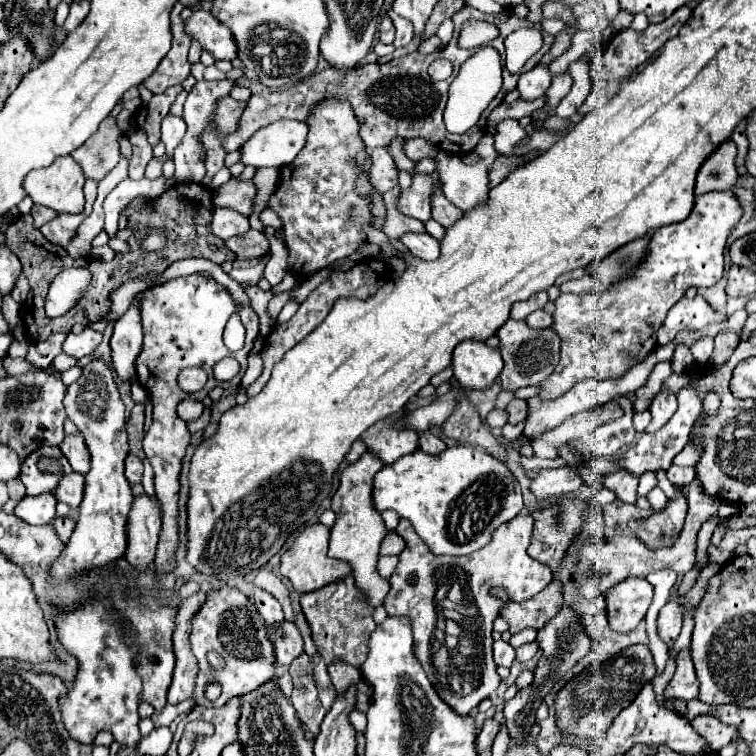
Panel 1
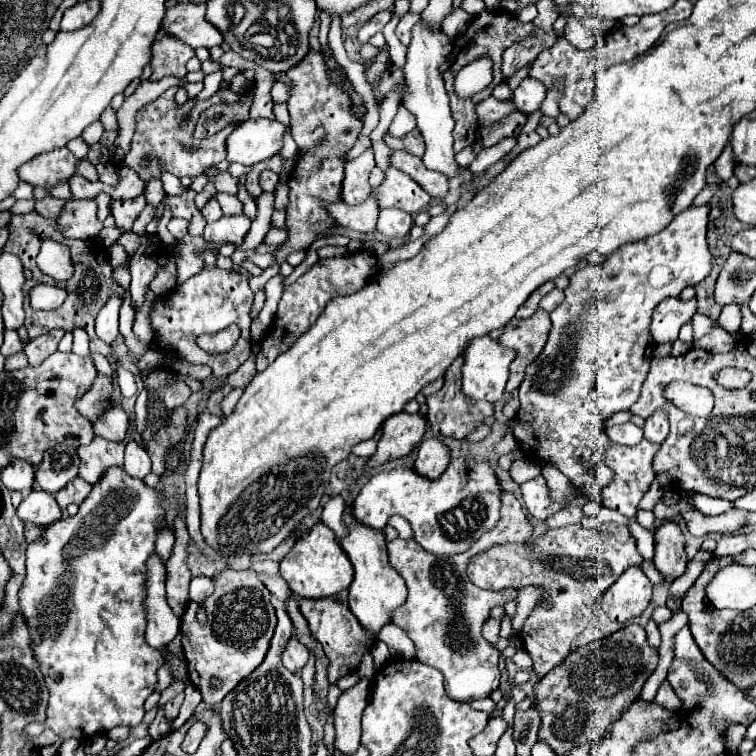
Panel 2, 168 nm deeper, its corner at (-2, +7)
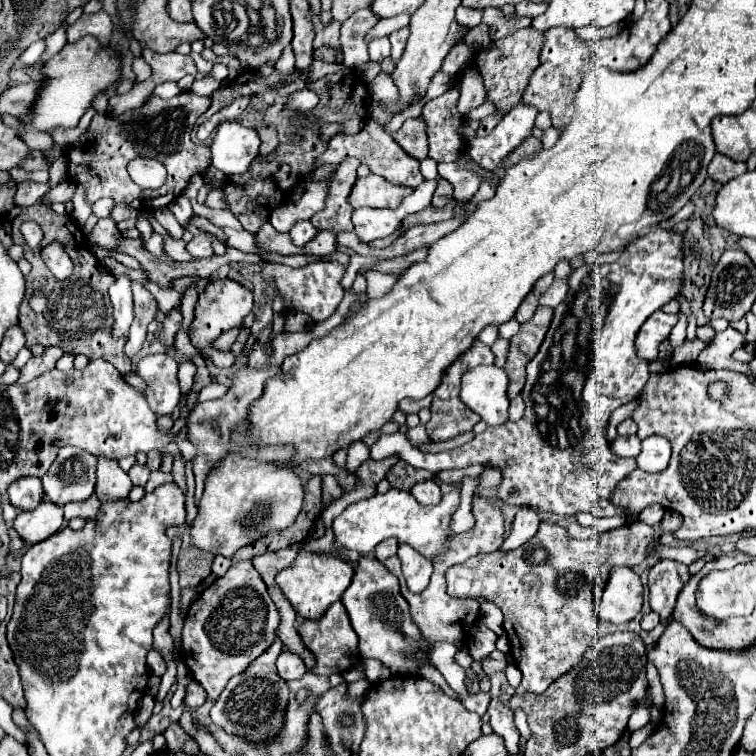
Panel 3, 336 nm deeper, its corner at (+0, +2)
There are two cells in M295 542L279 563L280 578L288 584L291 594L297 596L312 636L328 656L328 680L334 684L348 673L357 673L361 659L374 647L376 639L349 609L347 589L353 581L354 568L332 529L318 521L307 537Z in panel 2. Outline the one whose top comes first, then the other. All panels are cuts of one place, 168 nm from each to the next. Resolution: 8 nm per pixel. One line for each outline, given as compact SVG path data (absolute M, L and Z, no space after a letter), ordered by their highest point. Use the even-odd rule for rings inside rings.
M320 521L308 536L295 541L294 547L280 561L280 578L288 584L291 594L301 599L323 599L347 590L354 578L354 568L334 532Z
M347 590L339 591L323 599L298 599L299 608L308 622L312 636L321 643L324 654L328 656L328 680L337 683L348 673L357 673L361 659L374 647L376 639L366 631L356 616L350 611Z

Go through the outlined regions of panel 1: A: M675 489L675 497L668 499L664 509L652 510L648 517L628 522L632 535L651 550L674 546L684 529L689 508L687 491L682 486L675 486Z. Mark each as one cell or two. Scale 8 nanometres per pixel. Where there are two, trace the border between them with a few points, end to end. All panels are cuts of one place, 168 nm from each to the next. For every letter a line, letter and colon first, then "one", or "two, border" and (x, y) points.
A: one

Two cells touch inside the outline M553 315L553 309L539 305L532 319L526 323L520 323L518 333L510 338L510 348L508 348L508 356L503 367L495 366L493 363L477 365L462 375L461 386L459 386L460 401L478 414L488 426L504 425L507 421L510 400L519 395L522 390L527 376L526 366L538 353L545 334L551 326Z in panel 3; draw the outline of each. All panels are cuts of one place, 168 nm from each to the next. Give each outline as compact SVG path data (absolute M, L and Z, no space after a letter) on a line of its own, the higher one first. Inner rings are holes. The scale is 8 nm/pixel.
M539 305L536 313L526 323L520 323L520 329L510 338L508 356L505 365L509 383L507 387L507 398L509 400L519 395L523 383L526 380L526 366L538 353L544 340L545 334L551 326L551 318L554 310L550 307Z
M493 363L477 365L462 375L461 386L459 386L460 401L478 414L488 426L504 425L510 405L510 400L507 398L508 383L509 378L503 367L495 366Z

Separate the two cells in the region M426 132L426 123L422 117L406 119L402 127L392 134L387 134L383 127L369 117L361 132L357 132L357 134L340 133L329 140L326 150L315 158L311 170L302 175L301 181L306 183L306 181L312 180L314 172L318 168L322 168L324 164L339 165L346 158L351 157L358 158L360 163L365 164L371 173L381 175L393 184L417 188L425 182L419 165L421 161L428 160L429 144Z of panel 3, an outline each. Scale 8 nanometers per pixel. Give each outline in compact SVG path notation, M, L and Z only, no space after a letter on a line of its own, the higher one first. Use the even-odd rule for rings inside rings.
M370 117L367 119L367 123L364 125L361 132L357 132L357 134L340 133L329 141L323 154L315 158L311 170L306 171L305 174L302 175L301 181L303 183L312 180L312 178L314 178L314 172L316 172L318 168L322 168L324 164L339 165L346 160L346 158L350 157L358 158L360 163L365 164L371 173L381 175L393 184L417 188L425 182L424 176L422 176L419 169L419 160L416 160L413 156L409 156L408 153L392 139L392 136L387 134L383 127L380 127L376 121L372 121Z
M417 117L406 119L402 127L392 132L390 136L409 156L413 156L421 162L428 160L429 144L426 132L425 120Z

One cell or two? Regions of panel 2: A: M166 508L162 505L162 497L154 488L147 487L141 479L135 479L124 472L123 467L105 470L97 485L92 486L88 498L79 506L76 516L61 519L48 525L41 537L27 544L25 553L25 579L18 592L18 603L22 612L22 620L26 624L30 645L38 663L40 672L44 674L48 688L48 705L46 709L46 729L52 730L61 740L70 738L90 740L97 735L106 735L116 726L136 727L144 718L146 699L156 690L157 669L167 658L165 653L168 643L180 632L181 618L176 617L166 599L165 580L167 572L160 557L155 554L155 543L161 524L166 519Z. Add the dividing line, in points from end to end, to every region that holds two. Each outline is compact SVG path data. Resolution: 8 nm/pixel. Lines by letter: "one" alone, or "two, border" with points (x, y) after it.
A: two, border (154, 553), (146, 562), (144, 639), (149, 646), (164, 653)

